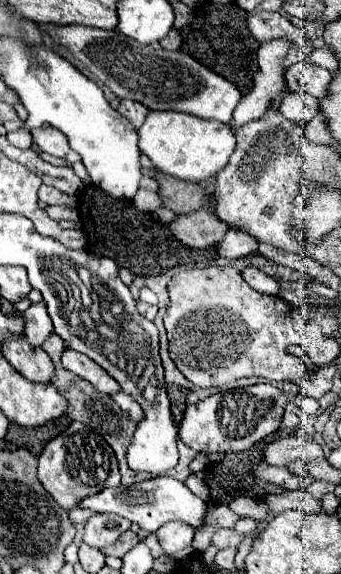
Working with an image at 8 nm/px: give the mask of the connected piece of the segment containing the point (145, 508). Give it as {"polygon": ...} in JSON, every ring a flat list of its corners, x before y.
{"polygon":[[154,477,150,481,142,481,130,487,112,487,100,491,96,497,88,497,88,501,82,501,80,507,88,507,96,513,116,513,132,523,138,523,142,529,154,533,168,521,184,521,186,525,194,529,202,529,202,521,206,515,206,503,196,497,182,481,174,477]]}

